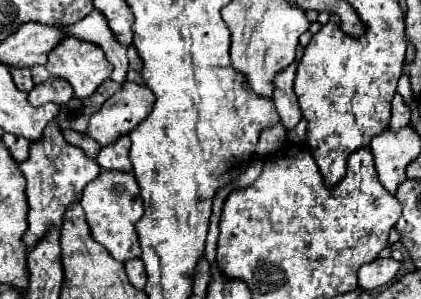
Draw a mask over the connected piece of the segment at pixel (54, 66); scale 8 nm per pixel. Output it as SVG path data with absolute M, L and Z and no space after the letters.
M63 38L63 42L59 42L51 50L47 64L33 66L31 74L33 74L35 84L45 82L49 76L65 78L71 82L71 86L75 90L75 98L89 98L111 76L111 64L107 62L107 58L103 56L103 50L97 44L85 42L85 40L75 40L75 38Z

